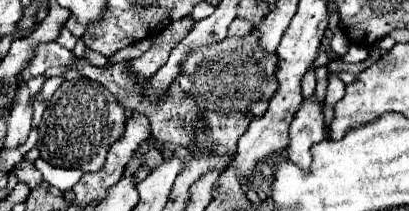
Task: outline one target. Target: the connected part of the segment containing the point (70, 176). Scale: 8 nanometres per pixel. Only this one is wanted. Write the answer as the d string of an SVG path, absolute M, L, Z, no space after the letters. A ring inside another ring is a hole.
M36 159L34 165L38 167L38 171L42 173L44 181L48 181L50 185L54 185L60 191L70 191L78 179L80 179L80 169L64 169L64 167L52 167L50 163L46 163L44 159Z

